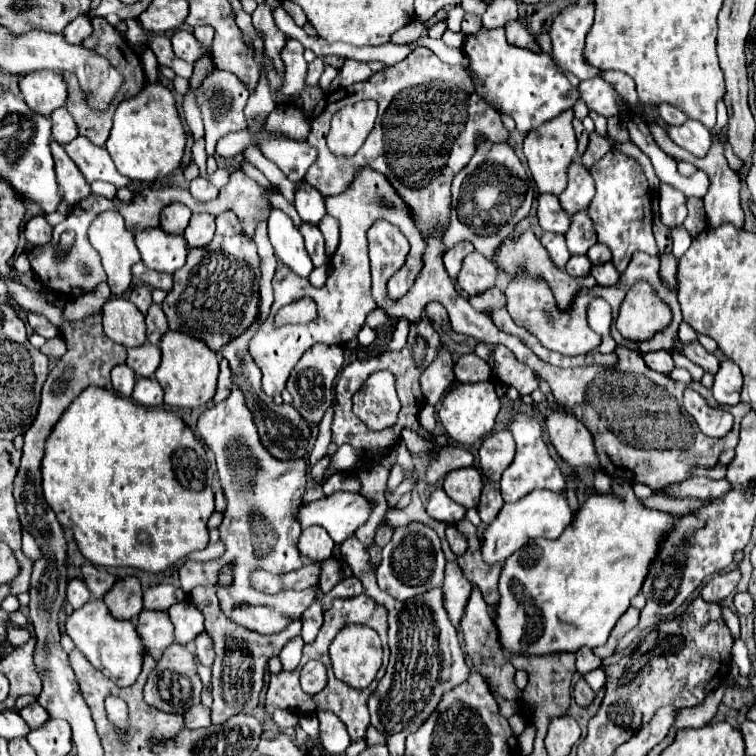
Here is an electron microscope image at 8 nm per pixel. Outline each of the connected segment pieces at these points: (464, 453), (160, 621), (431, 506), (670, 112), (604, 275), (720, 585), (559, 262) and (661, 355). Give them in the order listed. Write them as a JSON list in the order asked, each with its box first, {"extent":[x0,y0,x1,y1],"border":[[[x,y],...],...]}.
[{"extent":[426,446,474,484],"border":[[[444,446],[440,450],[440,456],[428,468],[426,480],[428,480],[428,484],[436,484],[448,472],[458,470],[458,468],[466,468],[466,466],[472,466],[472,464],[474,464],[474,456],[472,456],[470,450],[464,450],[464,448],[458,448],[458,446]]]},{"extent":[136,610,174,652],"border":[[[142,610],[138,616],[136,630],[144,646],[152,652],[160,652],[174,642],[174,626],[166,612],[158,610]]]},{"extent":[426,490,466,526],"border":[[[436,490],[430,496],[430,502],[426,506],[426,512],[432,518],[436,518],[440,522],[446,522],[450,526],[454,526],[456,522],[460,522],[466,516],[466,508],[460,506],[460,504],[456,504],[454,500],[450,500],[444,490]]]},{"extent":[658,104,688,126],"border":[[[660,104],[658,112],[660,112],[660,118],[670,126],[680,126],[680,124],[684,124],[688,120],[688,116],[680,108],[676,108],[672,104]]]},{"extent":[592,262,620,286],"border":[[[606,262],[600,266],[592,266],[592,276],[600,286],[614,286],[620,278],[620,272],[614,268],[612,262]]]},{"extent":[702,572,742,602],"border":[[[726,572],[720,576],[714,576],[712,580],[708,580],[702,588],[702,598],[706,602],[722,602],[728,594],[734,592],[734,588],[738,586],[742,574],[740,572]]]},{"extent":[542,232,570,268],"border":[[[544,232],[542,236],[542,246],[548,250],[552,262],[558,266],[558,268],[564,268],[564,264],[568,262],[570,258],[570,252],[566,248],[566,238],[562,234],[552,234],[552,232]]]},{"extent":[644,352,674,374],"border":[[[648,352],[648,354],[644,354],[644,360],[652,370],[658,370],[662,374],[666,374],[674,368],[672,356],[668,352]]]}]

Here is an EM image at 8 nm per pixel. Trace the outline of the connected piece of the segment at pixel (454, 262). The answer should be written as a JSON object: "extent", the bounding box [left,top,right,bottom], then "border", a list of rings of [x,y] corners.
{"extent":[444,240,474,280],"border":[[[464,240],[464,242],[456,244],[456,246],[452,246],[452,248],[444,254],[444,266],[446,266],[448,274],[452,276],[452,280],[456,280],[456,274],[460,272],[460,264],[462,264],[462,260],[464,260],[472,250],[474,250],[472,244],[468,244],[468,242]]]}

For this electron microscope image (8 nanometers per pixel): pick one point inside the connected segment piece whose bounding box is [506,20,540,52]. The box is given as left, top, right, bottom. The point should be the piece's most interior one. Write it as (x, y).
(516, 33)

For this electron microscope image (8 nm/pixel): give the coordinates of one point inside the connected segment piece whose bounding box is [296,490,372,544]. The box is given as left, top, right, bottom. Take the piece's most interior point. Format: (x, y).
(341, 513)

